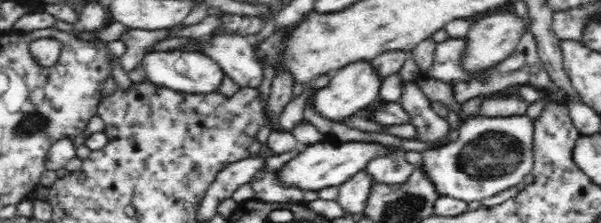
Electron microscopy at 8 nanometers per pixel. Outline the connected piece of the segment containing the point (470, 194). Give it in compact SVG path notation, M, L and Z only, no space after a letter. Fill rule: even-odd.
M477 115L466 119L459 128L460 136L456 142L442 145L437 149L422 153L422 167L426 175L434 182L439 196L450 196L464 202L482 201L502 190L520 184L524 176L528 176L534 168L534 126L533 119L527 115L508 118L488 118Z

